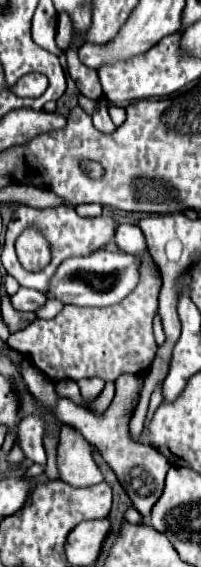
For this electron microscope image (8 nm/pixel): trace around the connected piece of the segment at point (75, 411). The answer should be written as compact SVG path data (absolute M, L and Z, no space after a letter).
M23 360L21 364L21 376L27 384L27 390L47 402L49 408L57 408L57 418L67 424L73 426L75 430L79 430L83 434L83 438L93 444L99 446L99 450L103 450L103 460L111 466L111 470L115 472L117 480L121 482L121 486L127 490L133 506L139 510L141 516L149 518L149 512L153 508L153 504L159 500L161 492L163 492L163 482L165 482L165 474L171 468L167 458L157 452L155 448L147 448L147 446L139 446L135 442L131 442L127 438L127 410L131 410L137 400L139 400L139 390L141 390L141 378L137 378L135 374L121 374L117 378L117 392L115 398L111 402L111 406L103 412L103 414L95 414L95 412L87 412L81 406L77 406L75 402L71 402L69 398L57 398L53 382L45 378L45 374L41 374L31 360Z

